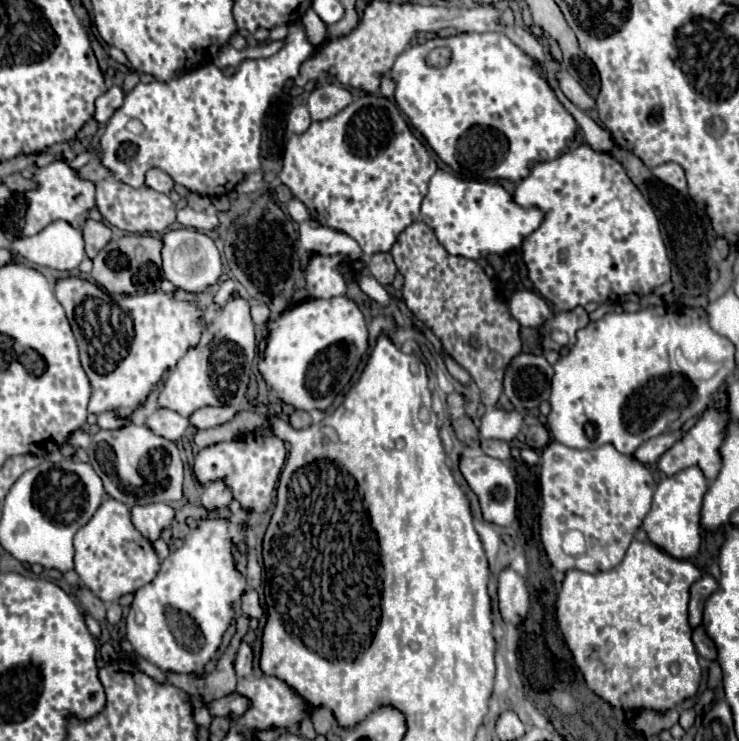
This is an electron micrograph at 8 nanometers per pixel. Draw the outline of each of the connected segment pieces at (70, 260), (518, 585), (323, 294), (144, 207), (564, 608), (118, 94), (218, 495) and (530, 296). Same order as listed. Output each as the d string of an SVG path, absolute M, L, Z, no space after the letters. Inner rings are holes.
M64 220L28 240L16 240L14 250L30 264L56 270L74 270L86 256L82 234Z
M510 566L504 568L498 576L498 598L500 598L502 618L518 626L530 608L530 600L524 578Z
M314 256L306 270L306 288L314 298L334 298L346 294L340 262L344 256Z
M102 180L96 184L96 208L110 224L132 234L164 232L170 224L176 222L176 206L166 194L160 194L148 186L130 188L128 184L116 180Z
M638 540L630 544L624 560L608 572L566 572L562 590L556 600L558 624L576 666L586 678L586 684L600 698L604 698L614 708L650 708L664 712L698 692L702 670L692 642L692 628L688 624L688 600L690 586L700 576L702 572L690 560L678 560L652 542Z
M110 86L98 100L96 100L96 114L94 118L104 124L112 112L116 112L116 108L120 108L120 104L124 102L124 90L122 86Z
M214 480L212 484L208 484L204 488L202 504L206 508L224 508L230 502L232 502L232 492L230 492L230 488L222 480Z
M528 290L512 294L510 312L520 322L520 326L528 326L528 328L538 328L552 316L552 310L546 304L546 300Z

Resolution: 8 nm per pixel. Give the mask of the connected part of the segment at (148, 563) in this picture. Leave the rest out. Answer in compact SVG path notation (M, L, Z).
M108 496L96 516L92 516L92 520L74 536L74 548L74 570L80 576L80 582L88 590L100 590L98 598L102 602L116 602L130 590L142 588L154 580L160 568L152 542L140 536L140 532L132 526L128 506Z

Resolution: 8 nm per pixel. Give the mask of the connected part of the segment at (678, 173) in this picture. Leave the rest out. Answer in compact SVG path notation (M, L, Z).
M666 162L666 164L660 164L656 166L654 170L654 176L658 176L660 180L664 180L666 184L670 184L672 188L676 190L686 190L686 174L684 174L684 168L676 162Z

